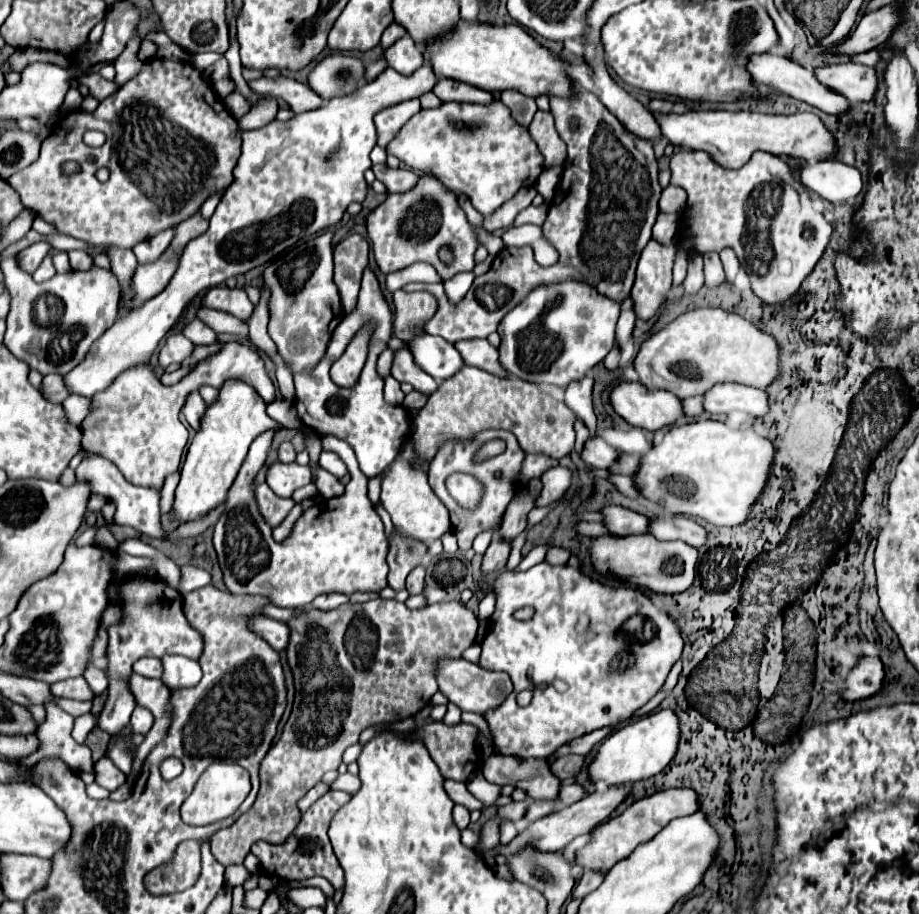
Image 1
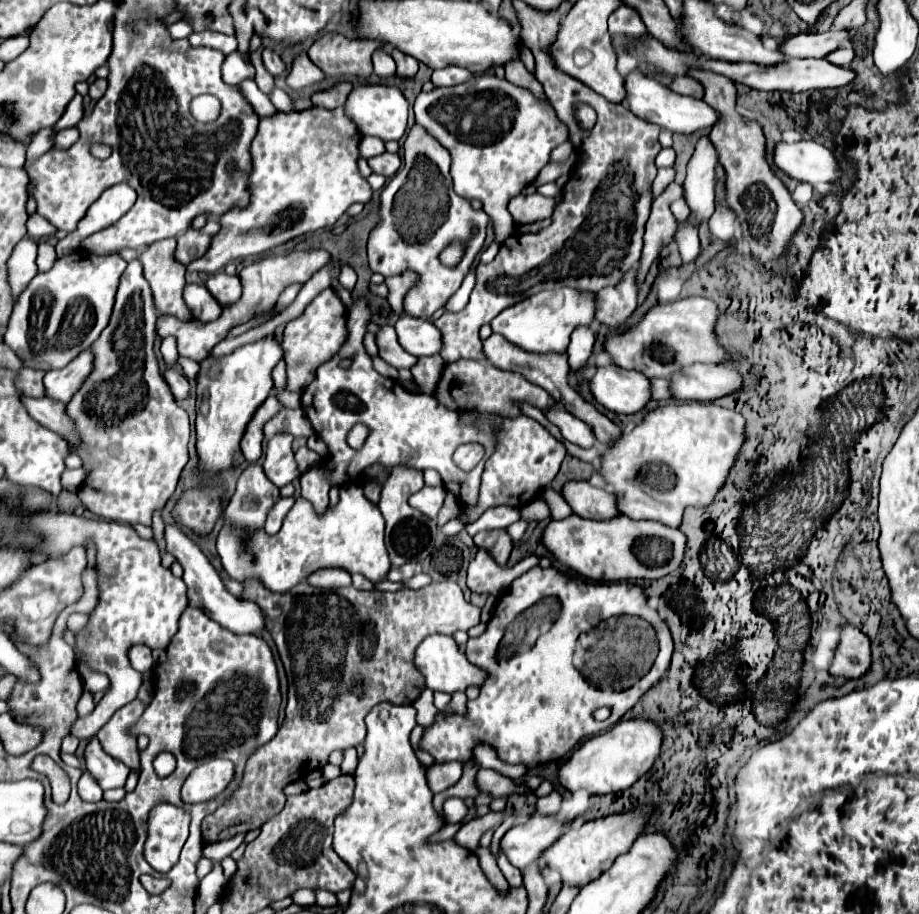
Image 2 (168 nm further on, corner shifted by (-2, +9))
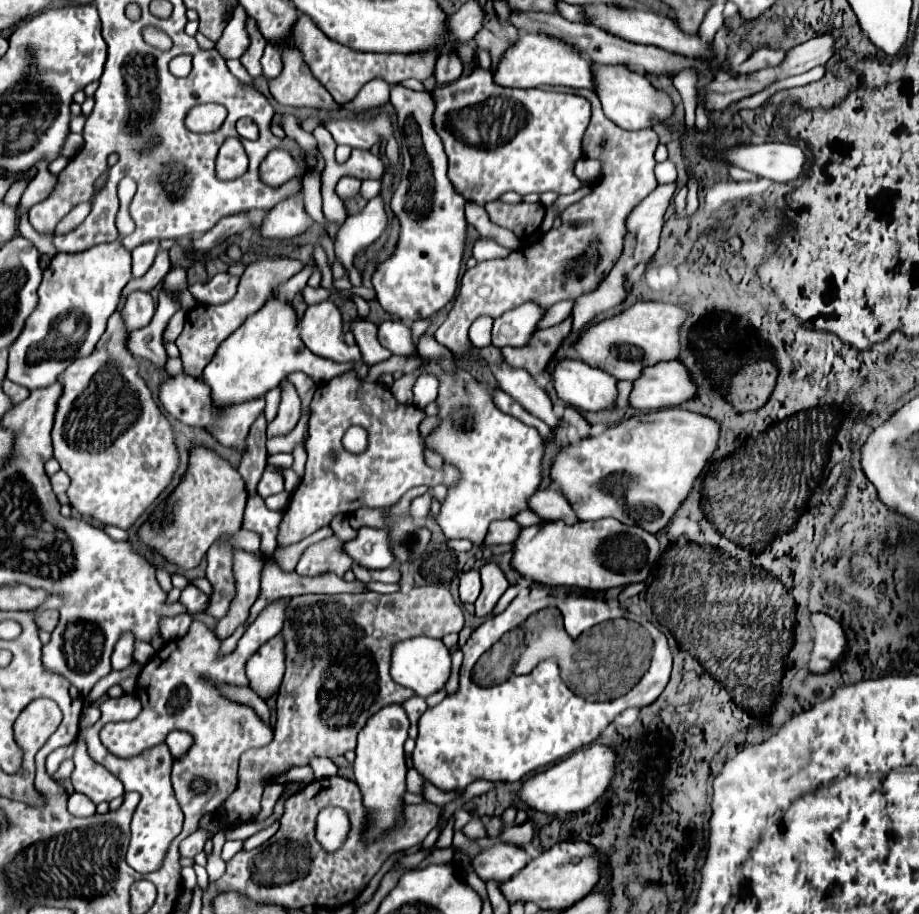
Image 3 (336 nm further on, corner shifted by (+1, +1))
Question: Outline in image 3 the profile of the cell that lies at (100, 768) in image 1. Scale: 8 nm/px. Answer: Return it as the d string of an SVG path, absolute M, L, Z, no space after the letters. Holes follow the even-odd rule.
M77 740L73 762L75 762L75 770L73 770L71 782L75 792L89 796L95 804L111 802L113 798L125 794L123 784L117 778L113 778L109 770L105 770L101 764L89 758L87 746L83 740Z

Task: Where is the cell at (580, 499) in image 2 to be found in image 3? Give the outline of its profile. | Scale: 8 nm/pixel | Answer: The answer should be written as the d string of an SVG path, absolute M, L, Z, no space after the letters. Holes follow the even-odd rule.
M547 488L547 490L537 490L533 498L529 498L529 510L535 512L541 520L563 520L567 524L575 524L577 518L569 506L569 502L563 498L561 492Z

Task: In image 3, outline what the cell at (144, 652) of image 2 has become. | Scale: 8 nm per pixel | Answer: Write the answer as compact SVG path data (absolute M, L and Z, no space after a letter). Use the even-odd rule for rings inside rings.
M123 634L123 636L117 640L117 646L115 646L115 650L113 650L111 666L113 666L113 670L123 670L123 668L127 668L131 662L133 662L133 636Z

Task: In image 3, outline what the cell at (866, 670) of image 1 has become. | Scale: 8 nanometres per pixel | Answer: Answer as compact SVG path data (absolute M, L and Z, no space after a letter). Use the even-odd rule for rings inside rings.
M809 614L809 622L815 630L815 644L809 658L809 670L823 674L843 658L847 646L845 634L841 626L825 614Z

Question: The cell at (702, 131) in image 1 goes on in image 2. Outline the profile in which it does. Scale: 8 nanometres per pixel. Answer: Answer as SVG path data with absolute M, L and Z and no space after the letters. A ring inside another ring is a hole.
M640 68L632 70L626 76L626 92L628 92L628 108L638 118L642 118L646 122L652 122L652 124L658 124L660 128L666 128L670 132L694 134L698 130L712 128L720 120L720 114L716 110L712 110L712 106L708 106L704 100L696 100L692 96L674 94L666 86L656 82L654 78L644 76L644 72Z

